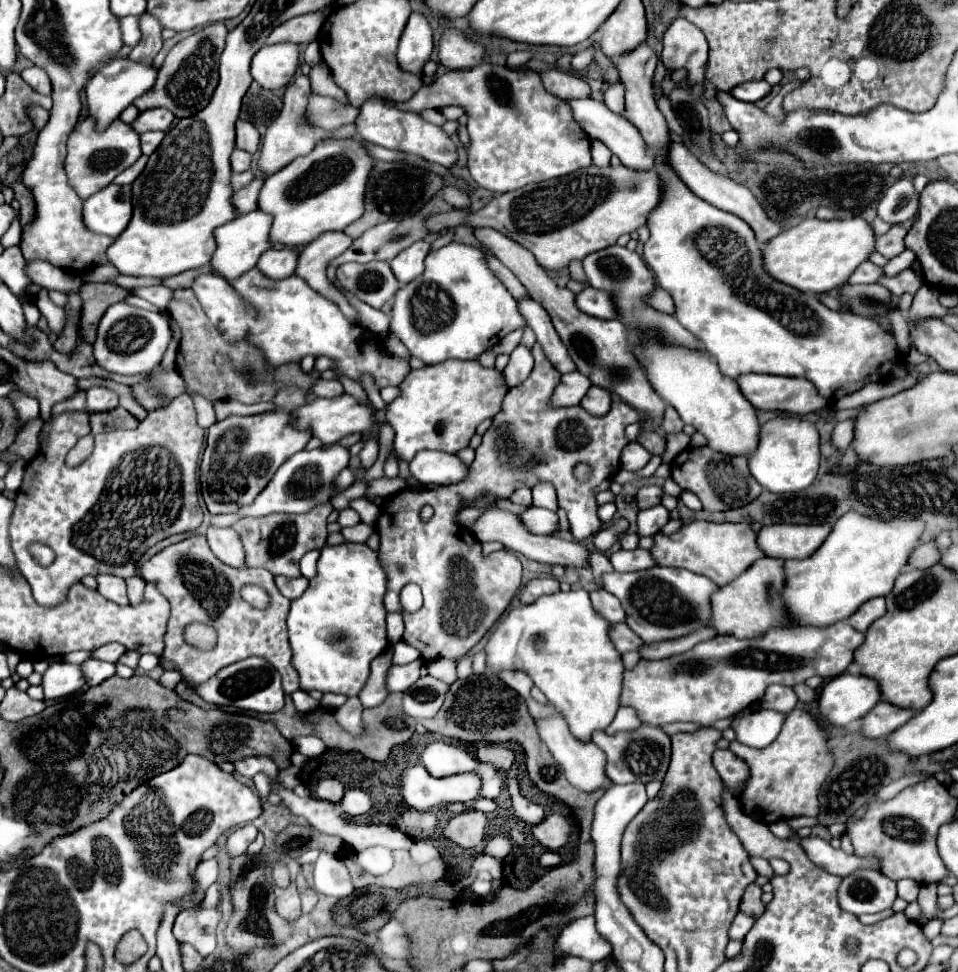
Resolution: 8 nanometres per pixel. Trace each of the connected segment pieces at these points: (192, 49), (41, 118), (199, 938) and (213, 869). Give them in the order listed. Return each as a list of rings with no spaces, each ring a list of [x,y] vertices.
[[[216,22],[192,36],[184,38],[182,42],[178,42],[168,52],[168,56],[158,72],[156,84],[146,94],[136,98],[134,106],[140,112],[162,106],[162,108],[168,108],[176,118],[194,116],[196,110],[202,110],[210,102],[210,96],[218,84],[218,58],[224,50],[226,34],[228,34],[226,26],[222,22]]]
[[[30,106],[28,114],[30,114],[30,118],[34,120],[34,128],[36,128],[36,130],[40,130],[40,128],[48,122],[48,112],[46,112],[44,108],[40,108],[40,106]]]
[[[184,910],[176,916],[174,936],[178,942],[190,942],[202,956],[212,954],[216,948],[216,928],[222,914],[212,910]]]
[[[210,858],[202,862],[196,870],[196,890],[198,894],[204,894],[206,888],[218,878],[218,858]]]

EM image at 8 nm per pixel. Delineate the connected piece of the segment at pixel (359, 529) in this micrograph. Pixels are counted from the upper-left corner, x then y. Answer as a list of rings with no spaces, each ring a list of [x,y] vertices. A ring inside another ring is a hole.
[[[360,522],[360,524],[352,526],[352,528],[342,528],[340,532],[342,532],[342,536],[344,536],[346,540],[350,540],[350,542],[360,542],[360,544],[364,544],[364,542],[366,542],[366,540],[370,538],[370,534],[374,532],[374,528],[372,528],[372,526],[366,526],[364,522]]]

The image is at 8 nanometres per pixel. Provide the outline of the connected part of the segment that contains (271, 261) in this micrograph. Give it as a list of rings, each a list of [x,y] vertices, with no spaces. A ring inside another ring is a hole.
[[[286,246],[282,250],[270,248],[270,250],[266,250],[260,256],[260,260],[258,260],[256,266],[266,276],[270,276],[274,280],[280,280],[280,278],[288,278],[288,276],[294,274],[294,270],[296,270],[296,258],[298,256],[300,256],[300,252],[296,248],[292,248],[292,246]]]

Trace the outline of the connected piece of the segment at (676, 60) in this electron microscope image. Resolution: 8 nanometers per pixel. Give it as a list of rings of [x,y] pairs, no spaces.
[[[678,16],[664,34],[662,62],[668,70],[684,68],[688,72],[688,84],[706,80],[708,44],[700,28]]]

